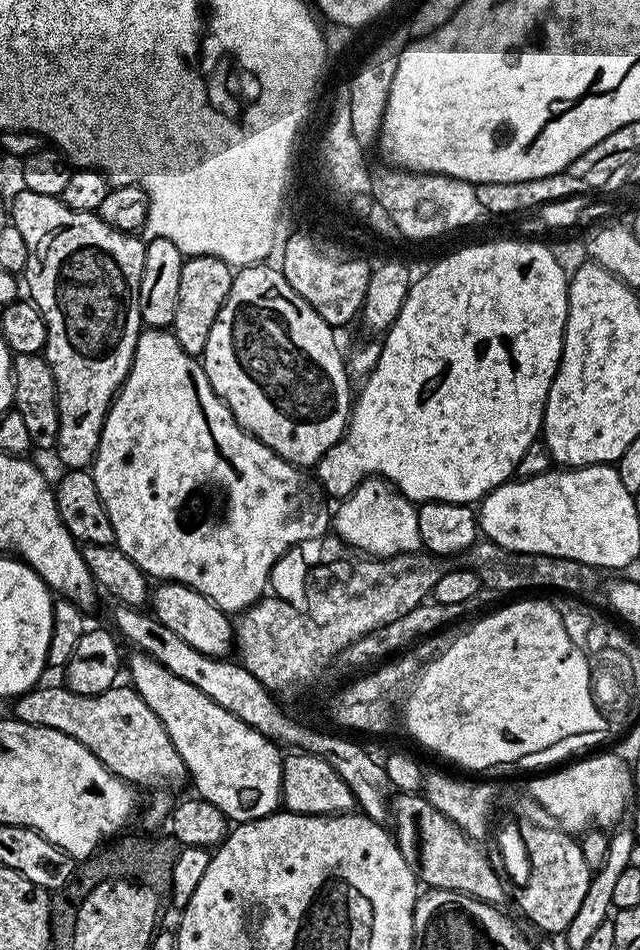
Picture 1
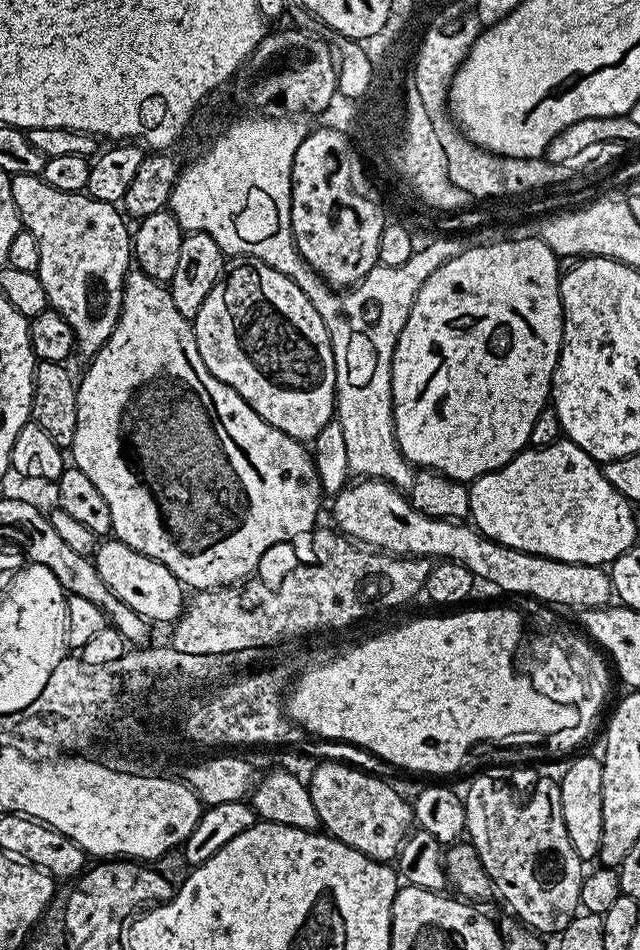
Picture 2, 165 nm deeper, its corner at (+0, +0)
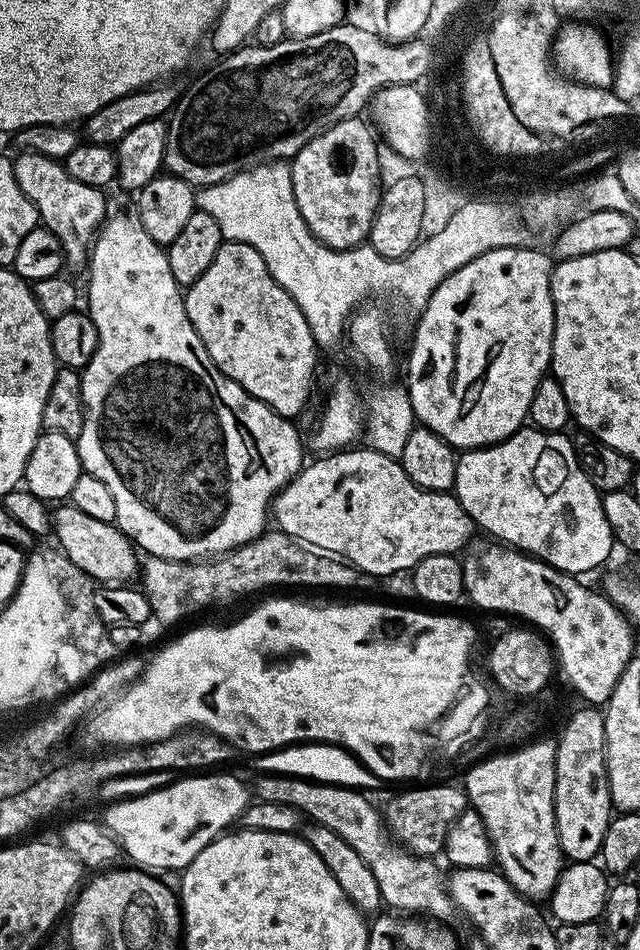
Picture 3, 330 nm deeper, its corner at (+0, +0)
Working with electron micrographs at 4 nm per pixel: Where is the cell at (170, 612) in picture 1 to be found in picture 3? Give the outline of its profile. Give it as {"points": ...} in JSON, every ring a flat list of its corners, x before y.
{"points":[[60,506,51,513,54,536,60,539,58,543,59,551,78,566,87,576,92,577,93,581,100,580,120,580,116,582,128,582,124,580,137,579,142,567,141,561,136,561,138,557,137,549,131,540,116,527,115,524,98,522,95,518,89,518,82,514,82,510,71,506]]}

